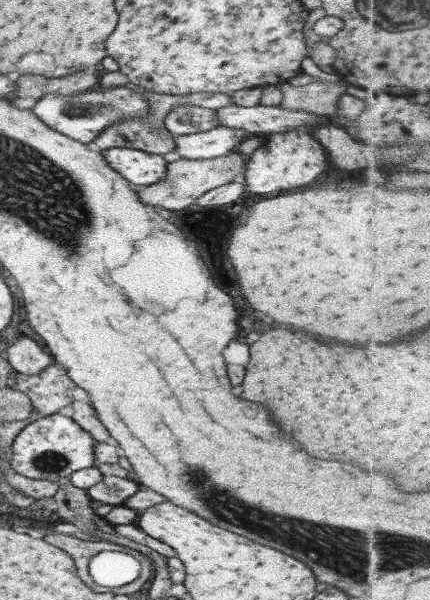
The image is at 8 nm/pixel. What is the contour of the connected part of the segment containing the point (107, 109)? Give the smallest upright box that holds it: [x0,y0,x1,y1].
[30,86,149,142]

